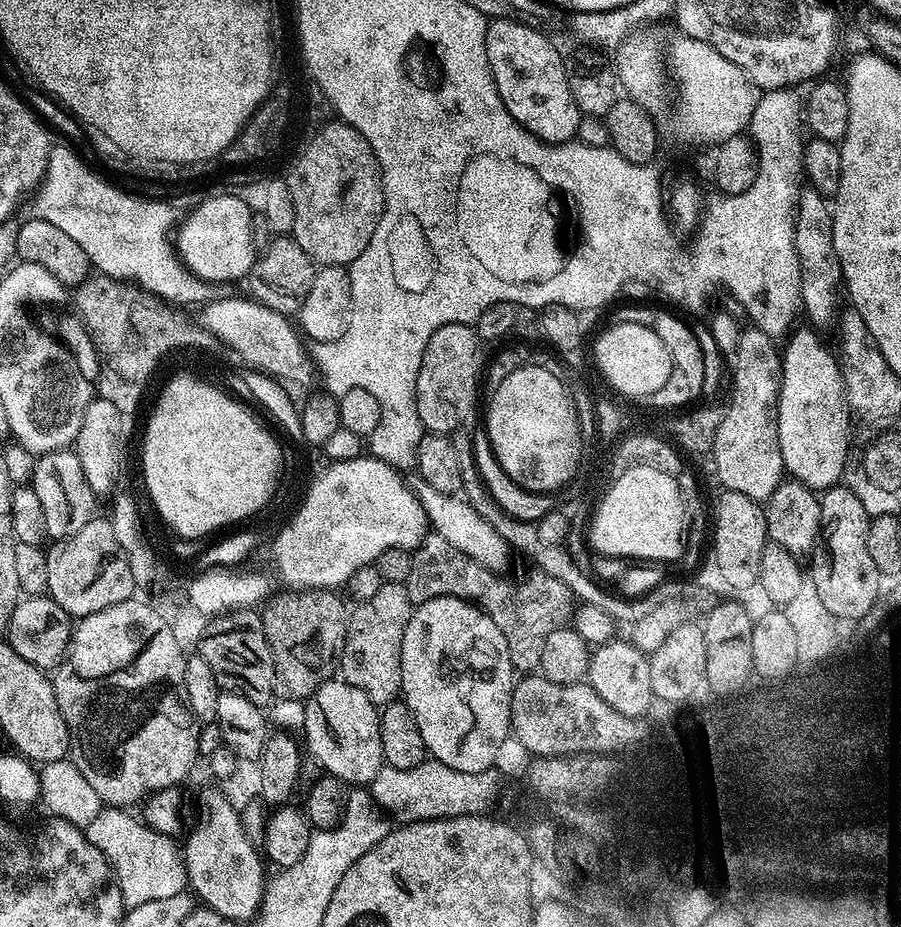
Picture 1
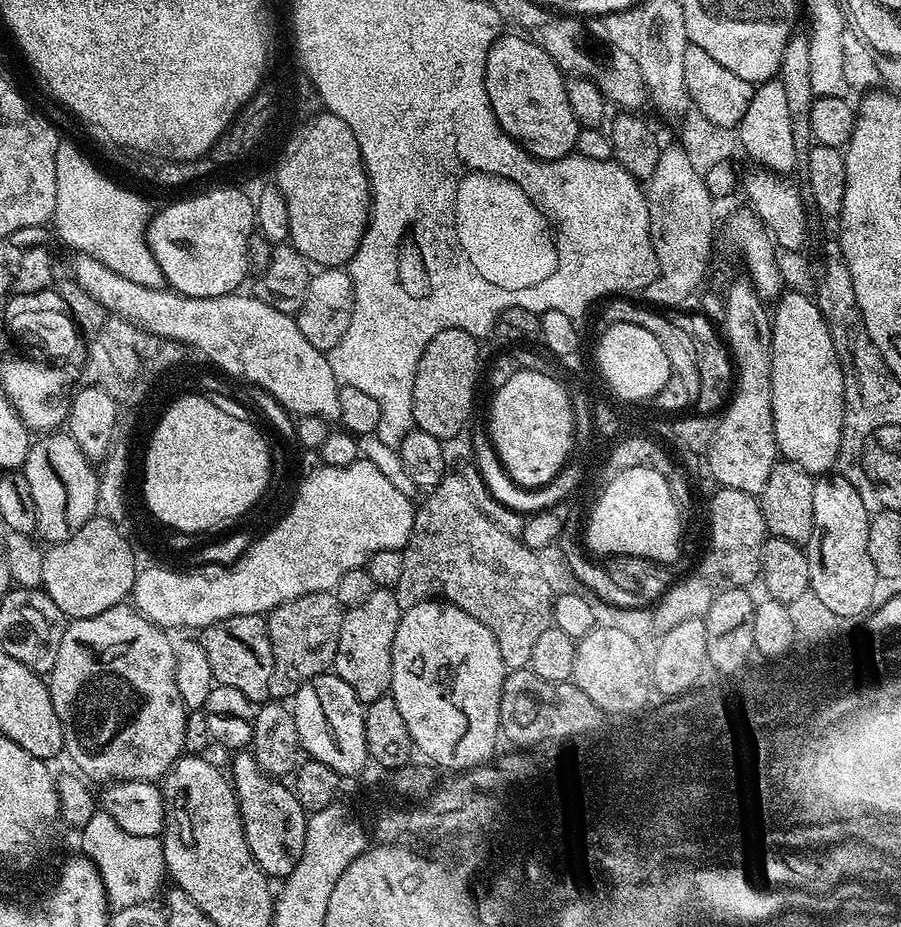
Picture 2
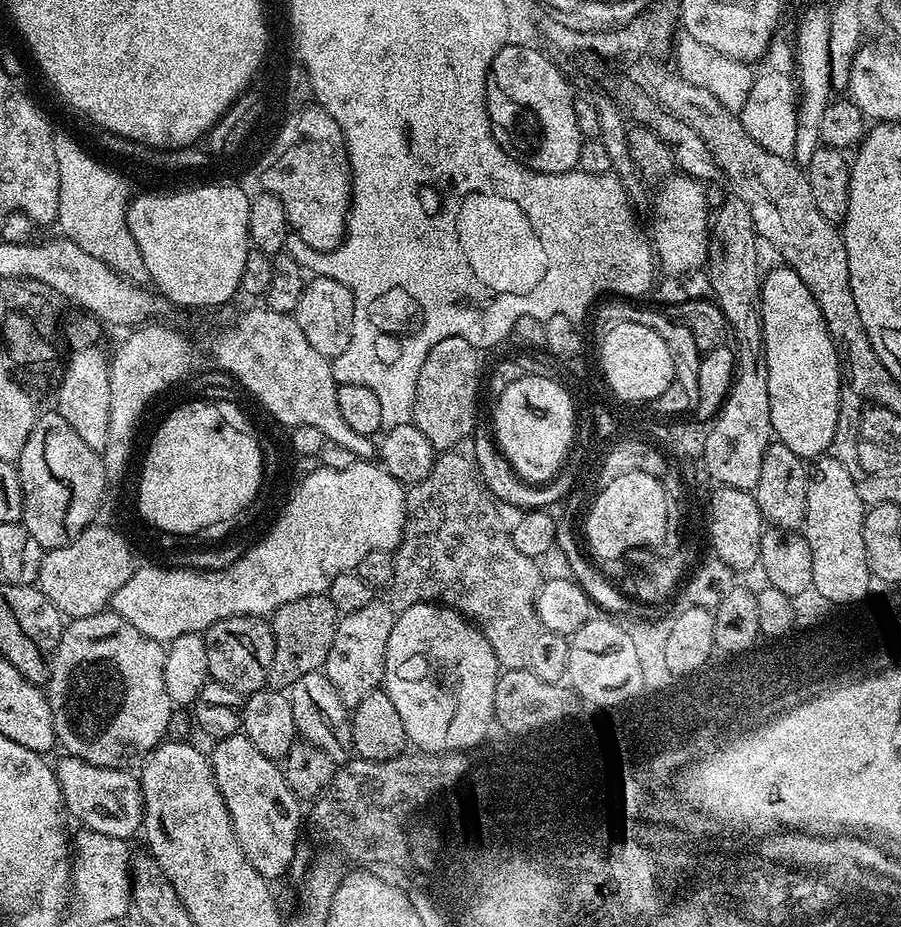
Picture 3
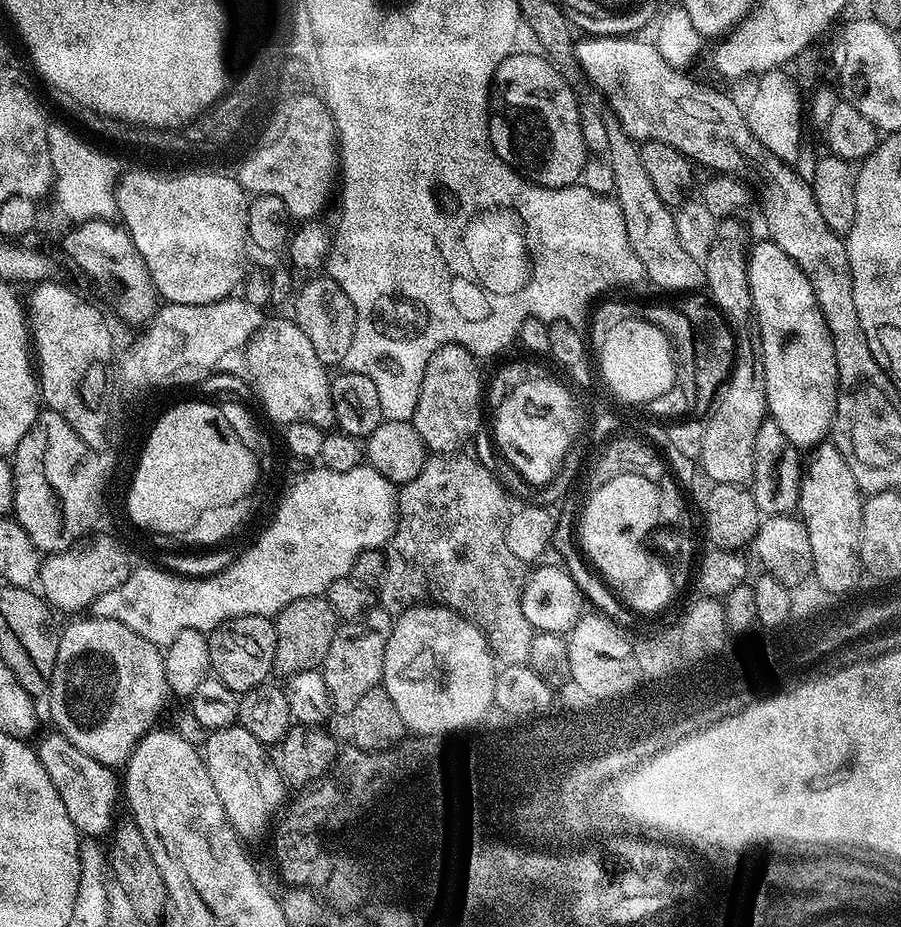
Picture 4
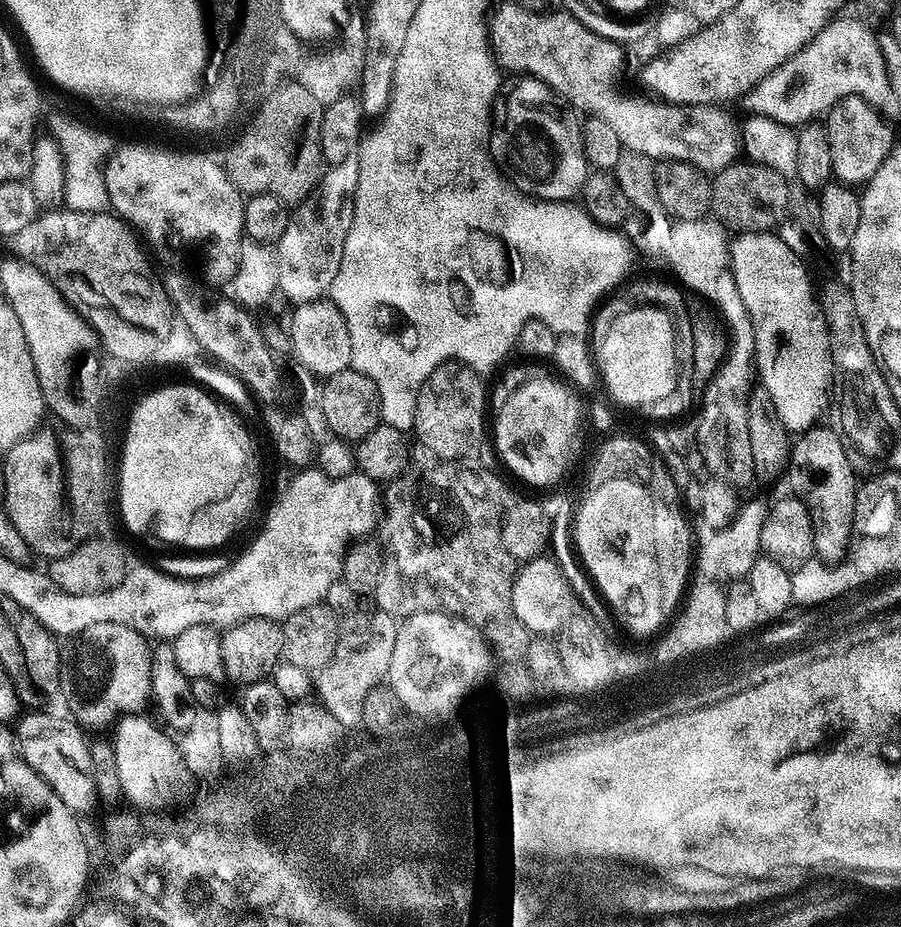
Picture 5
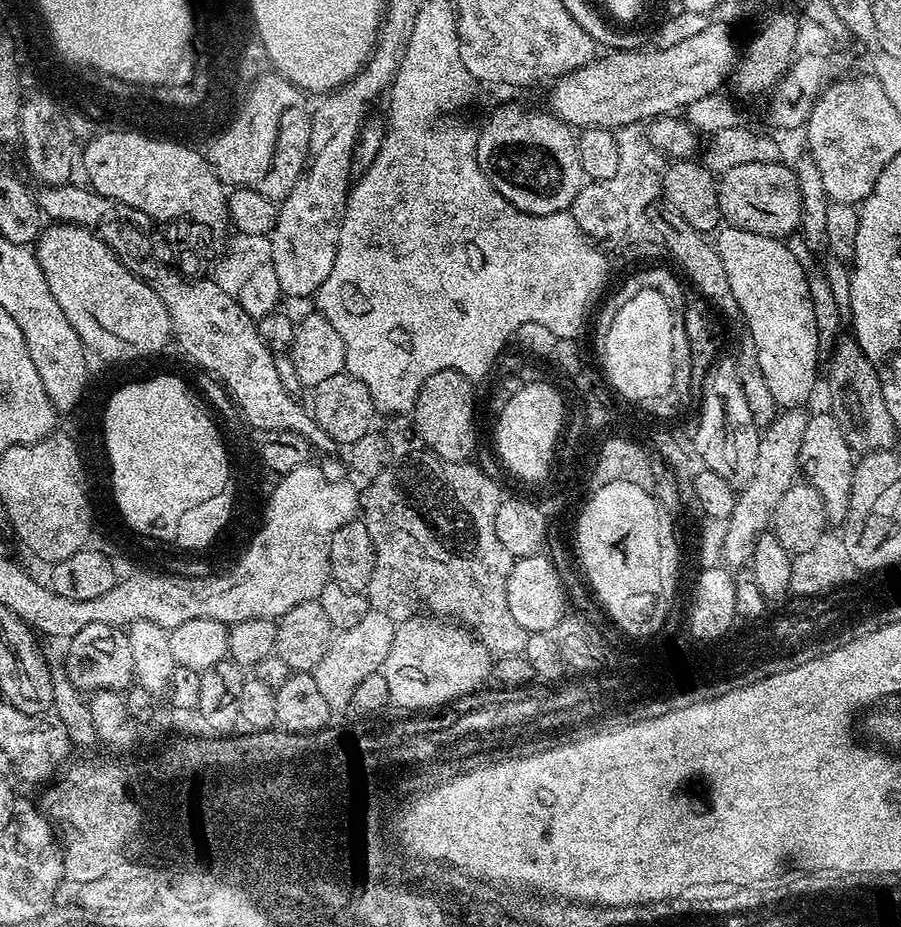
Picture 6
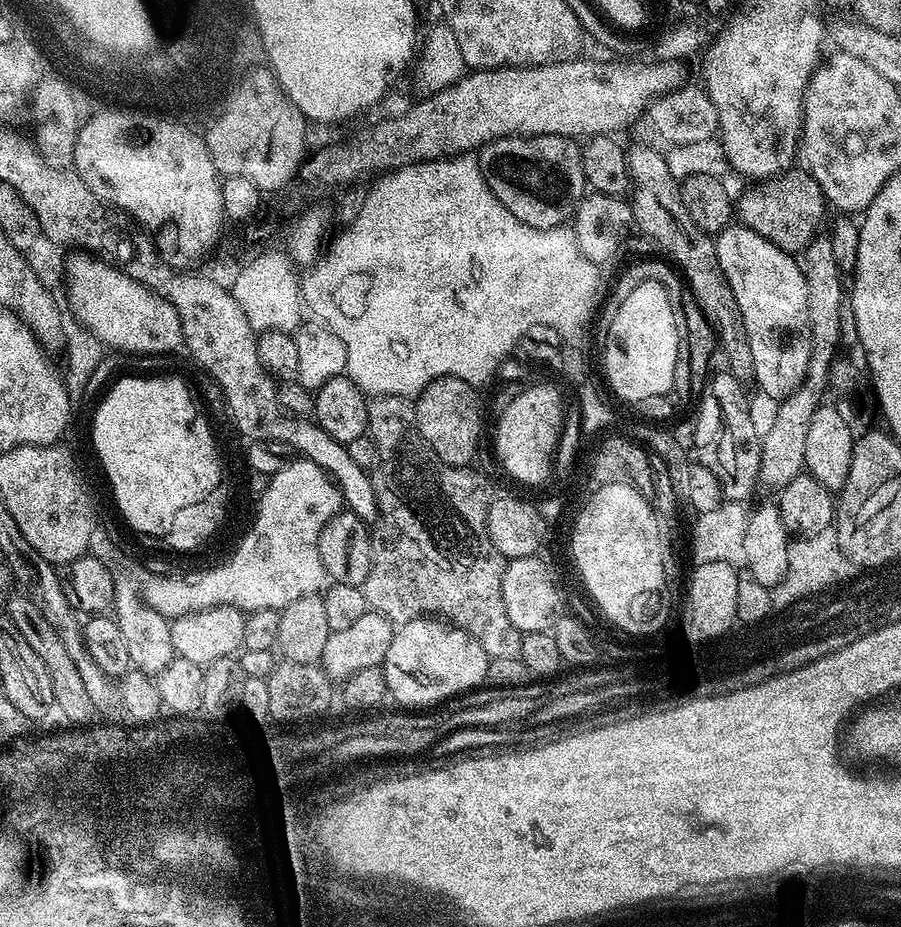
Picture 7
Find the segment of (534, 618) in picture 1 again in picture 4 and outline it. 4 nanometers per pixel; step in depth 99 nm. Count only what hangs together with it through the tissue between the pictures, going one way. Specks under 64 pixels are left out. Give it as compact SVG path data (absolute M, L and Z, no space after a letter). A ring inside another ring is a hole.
M452 454L448 476L414 478L399 489L396 502L396 528L384 552L384 576L378 585L378 604L388 614L399 614L423 605L429 596L436 606L451 608L478 626L488 640L488 647L495 648L504 660L522 660L528 648L528 637L534 629L526 622L520 606L522 565L506 547L500 507L504 504L506 489L490 469L471 455Z

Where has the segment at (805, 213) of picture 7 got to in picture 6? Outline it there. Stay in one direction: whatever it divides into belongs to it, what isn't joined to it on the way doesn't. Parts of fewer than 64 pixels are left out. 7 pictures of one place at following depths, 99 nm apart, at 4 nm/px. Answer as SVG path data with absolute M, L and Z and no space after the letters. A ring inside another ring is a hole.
M746 162L746 166L734 166L718 180L718 206L720 219L729 228L746 230L750 234L762 234L766 238L788 238L801 227L803 214L802 194L799 193L798 178L793 169L784 162Z

